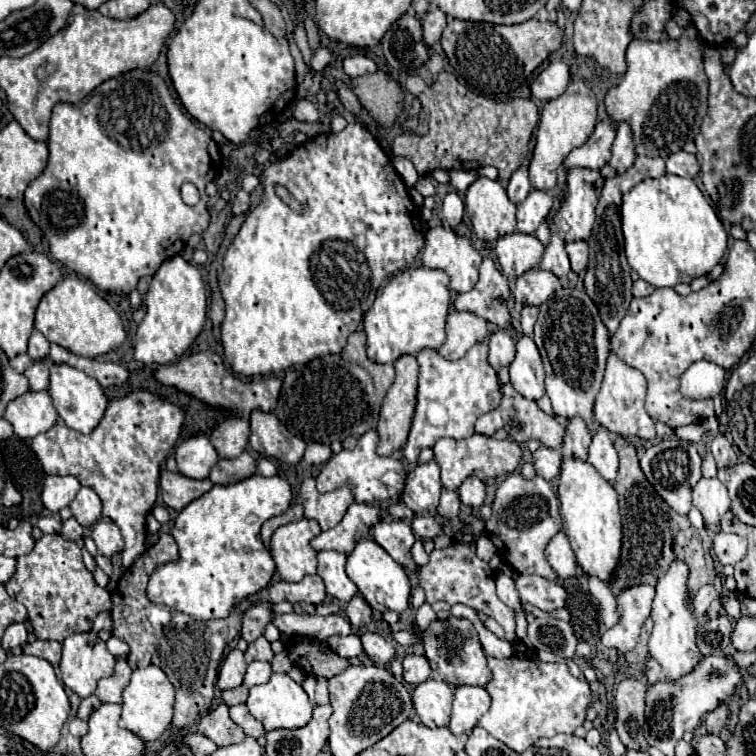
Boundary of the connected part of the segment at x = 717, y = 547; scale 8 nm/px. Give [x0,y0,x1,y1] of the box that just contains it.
[713,532,747,564]

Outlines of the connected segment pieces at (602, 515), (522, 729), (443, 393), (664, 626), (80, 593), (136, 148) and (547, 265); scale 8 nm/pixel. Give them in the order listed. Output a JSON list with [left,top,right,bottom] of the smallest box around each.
[[557,456,621,582],[479,658,591,754],[403,344,501,464],[649,560,703,682],[5,534,111,642],[25,70,219,294],[539,232,571,278]]

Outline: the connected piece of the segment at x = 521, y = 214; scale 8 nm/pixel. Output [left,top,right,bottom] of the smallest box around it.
[517,190,553,234]

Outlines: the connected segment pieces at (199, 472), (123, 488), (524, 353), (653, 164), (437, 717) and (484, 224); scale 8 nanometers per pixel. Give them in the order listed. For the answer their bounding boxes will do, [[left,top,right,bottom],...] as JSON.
[[175,434,219,480],[31,390,183,568],[509,336,545,400],[585,156,665,336],[413,678,453,728],[465,178,515,242]]

